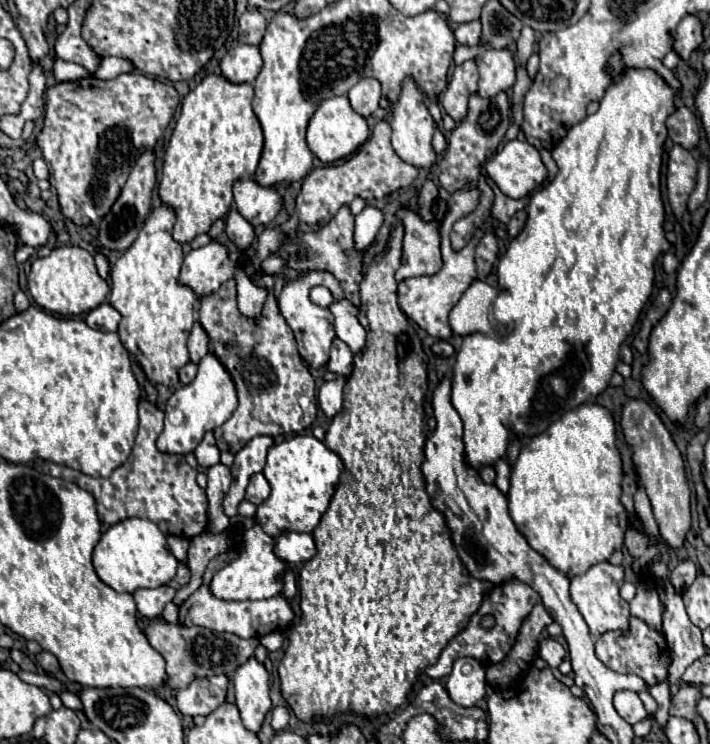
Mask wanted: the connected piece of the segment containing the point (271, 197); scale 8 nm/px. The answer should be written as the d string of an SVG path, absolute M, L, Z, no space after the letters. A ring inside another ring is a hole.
M253 178L237 180L233 186L235 208L251 224L269 224L283 208L283 196L277 186L261 186Z

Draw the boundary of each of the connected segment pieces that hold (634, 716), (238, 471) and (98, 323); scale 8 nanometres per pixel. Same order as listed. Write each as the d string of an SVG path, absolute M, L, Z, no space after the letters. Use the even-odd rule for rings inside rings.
M623 690L623 692L617 692L615 698L613 698L613 704L615 704L615 710L619 712L619 716L629 722L631 726L645 720L649 714L645 712L645 706L643 702L639 700L639 696L635 692L629 692L629 690Z
M257 436L241 452L235 454L235 462L231 466L233 484L229 488L229 494L225 494L225 498L221 500L221 508L227 516L237 514L237 506L245 496L245 488L249 484L249 478L263 470L265 456L271 446L273 446L273 438Z
M103 302L101 306L97 306L85 318L85 322L91 328L99 328L99 330L105 330L105 332L115 332L117 326L119 326L119 320L121 320L121 314L109 302Z

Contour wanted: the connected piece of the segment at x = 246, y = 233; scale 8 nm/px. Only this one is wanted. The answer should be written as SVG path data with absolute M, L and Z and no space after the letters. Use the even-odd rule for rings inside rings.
M233 208L227 218L225 218L225 232L229 236L229 240L233 240L239 248L247 248L253 240L255 240L255 232L253 232L253 226Z

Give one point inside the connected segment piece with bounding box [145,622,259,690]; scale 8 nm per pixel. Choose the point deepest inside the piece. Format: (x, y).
(190, 653)

